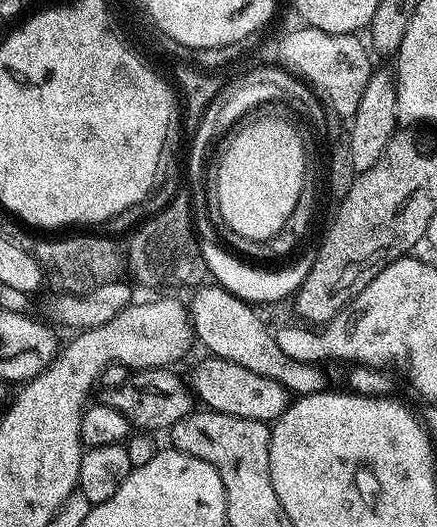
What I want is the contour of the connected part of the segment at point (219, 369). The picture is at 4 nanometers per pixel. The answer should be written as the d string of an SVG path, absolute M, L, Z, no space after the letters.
M208 356L206 360L201 362L196 367L195 374L189 377L189 385L194 396L198 400L200 397L210 412L274 423L293 400L292 394L288 393L285 387L281 387L281 383L265 379L265 375L249 371L249 367L241 367L220 357Z

